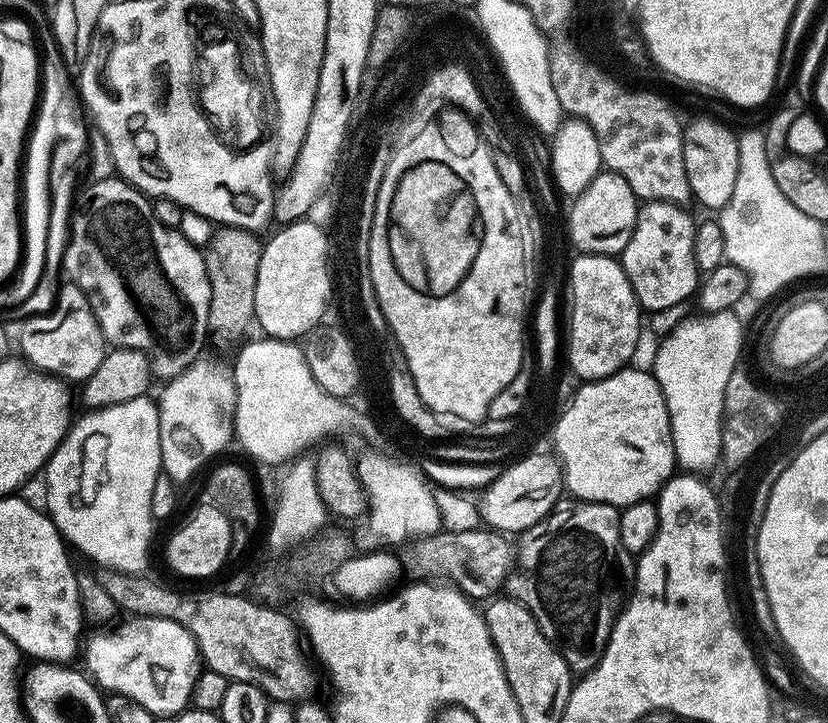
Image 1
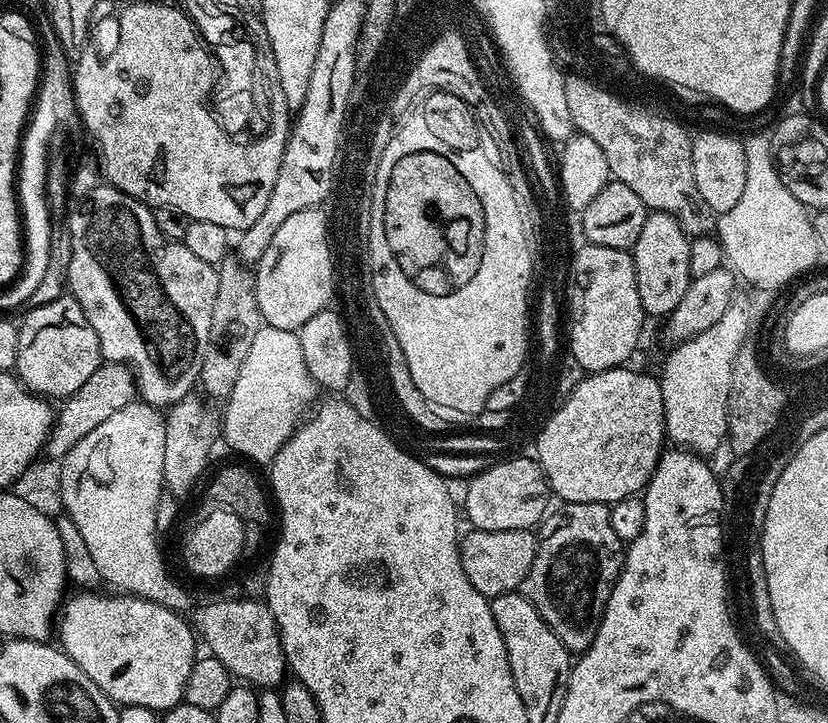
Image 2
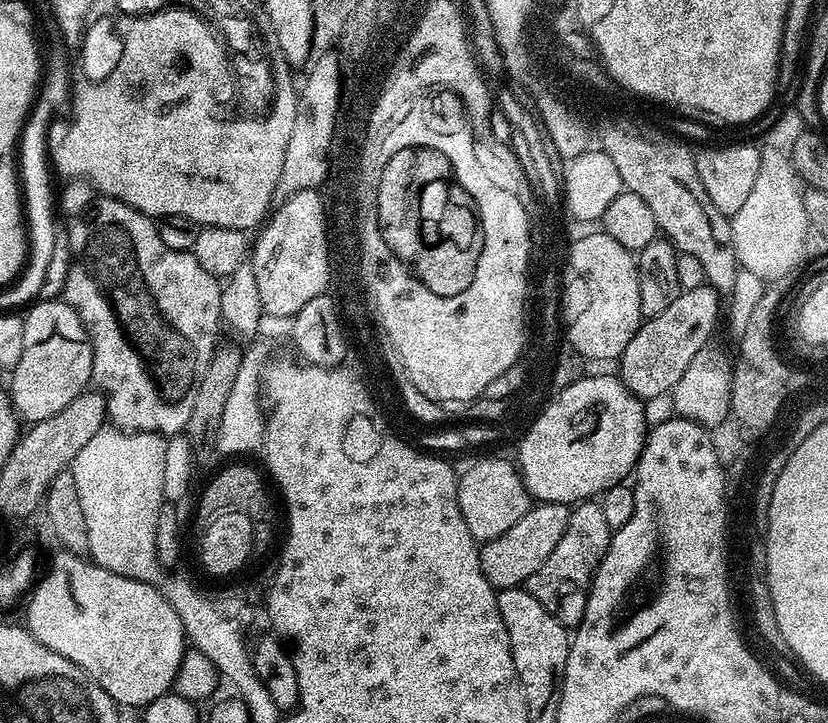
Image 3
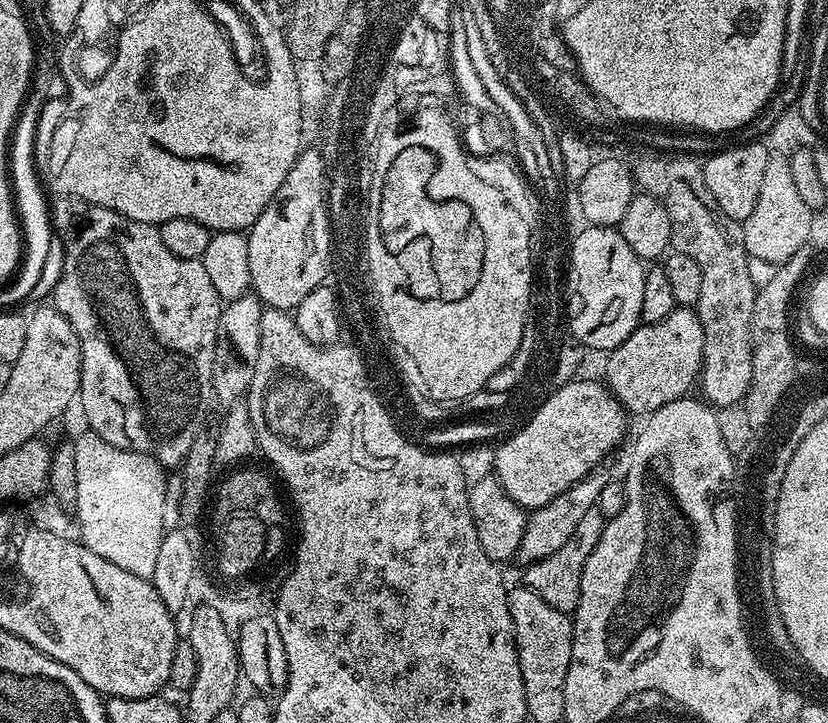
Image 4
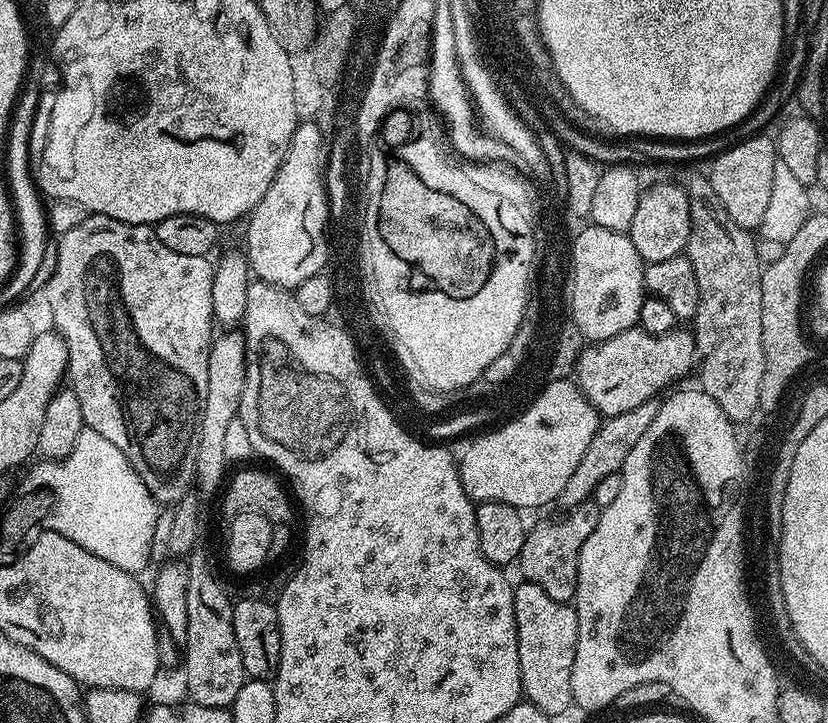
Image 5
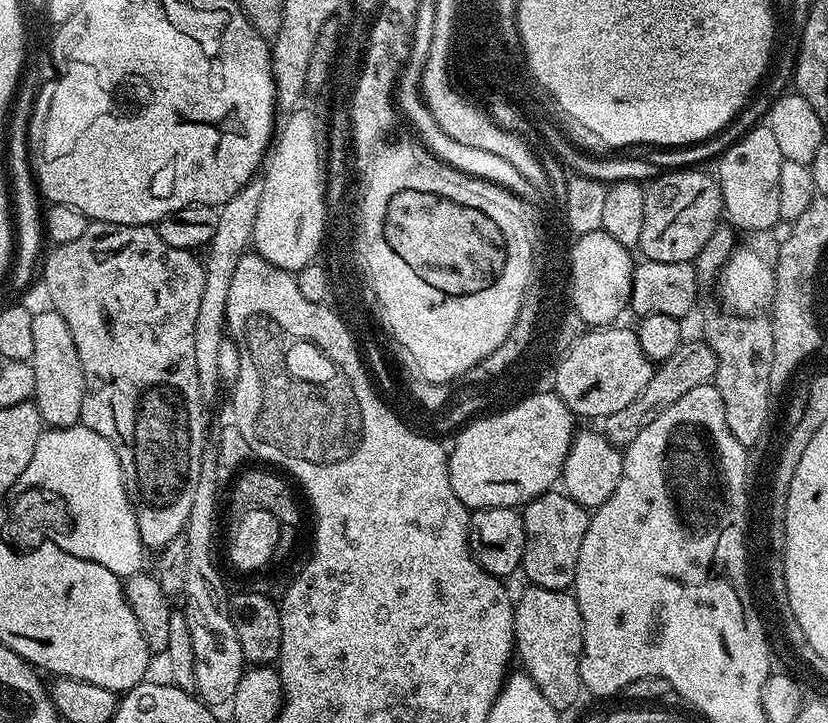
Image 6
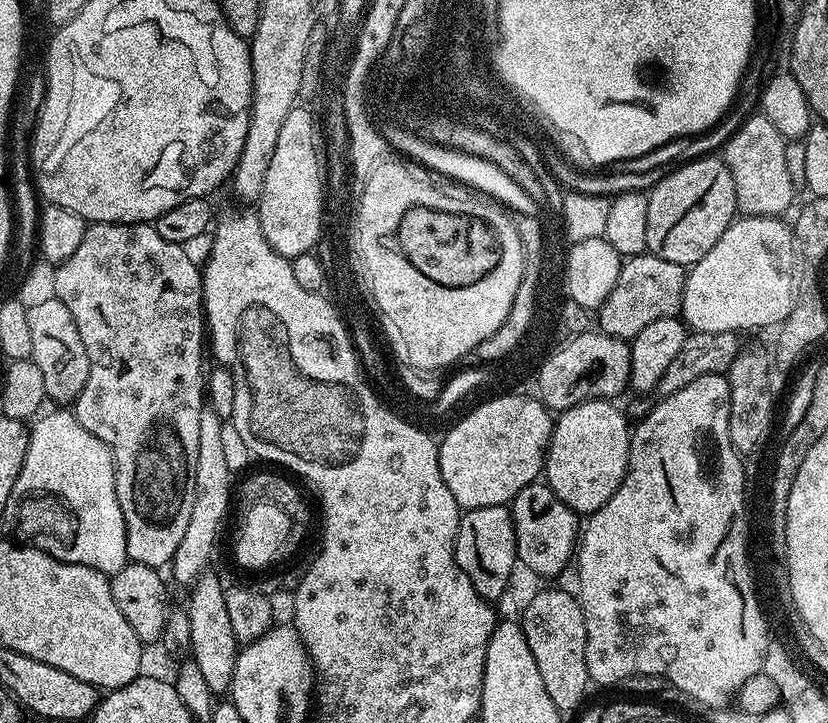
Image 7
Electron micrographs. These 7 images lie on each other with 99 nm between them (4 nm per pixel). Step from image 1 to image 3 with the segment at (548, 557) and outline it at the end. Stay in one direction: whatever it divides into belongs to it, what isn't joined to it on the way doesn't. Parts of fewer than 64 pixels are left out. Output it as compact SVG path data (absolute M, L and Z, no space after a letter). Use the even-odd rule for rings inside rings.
M581 502L571 509L566 526L566 534L554 546L550 558L542 562L542 570L534 570L526 585L528 592L558 618L565 628L575 630L584 621L584 611L588 601L588 589L600 559L606 554L608 541L613 529L606 526L606 517L602 515L599 503Z

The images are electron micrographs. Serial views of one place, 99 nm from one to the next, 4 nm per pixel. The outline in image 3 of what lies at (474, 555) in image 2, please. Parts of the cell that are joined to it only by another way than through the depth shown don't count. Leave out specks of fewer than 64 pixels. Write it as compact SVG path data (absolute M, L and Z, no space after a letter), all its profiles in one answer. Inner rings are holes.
M537 503L529 507L528 512L506 534L502 534L494 540L487 541L480 548L480 565L482 574L492 584L492 587L499 590L502 588L518 588L527 585L530 574L534 570L542 570L542 562L550 558L554 546L566 534L570 508L567 504L546 504Z

